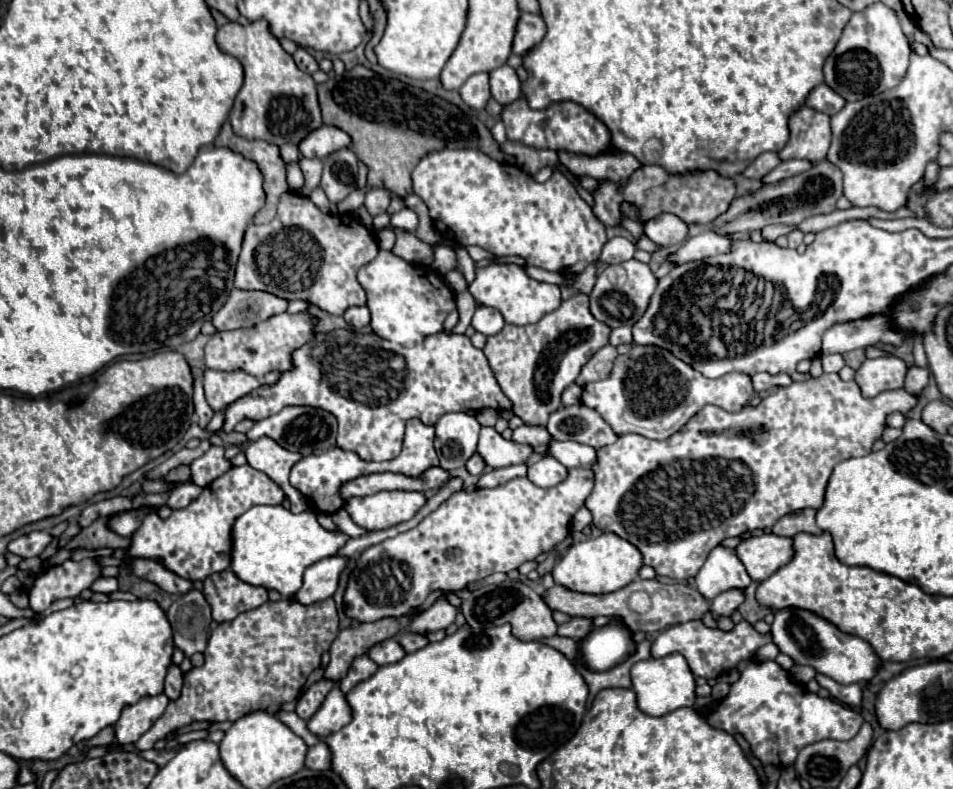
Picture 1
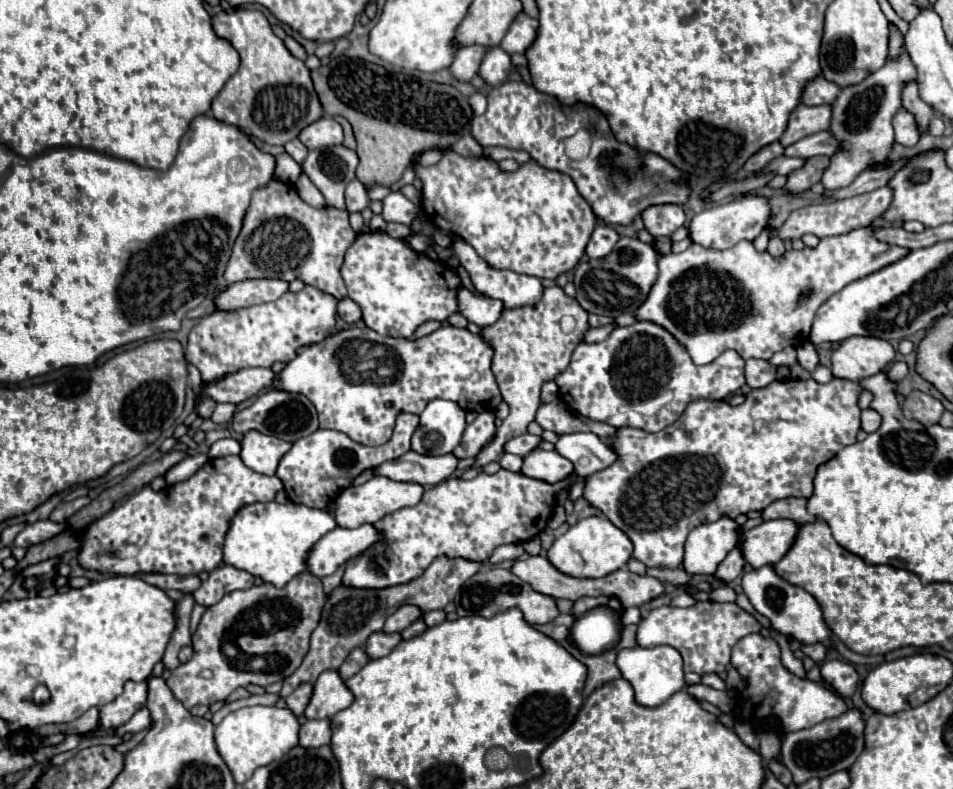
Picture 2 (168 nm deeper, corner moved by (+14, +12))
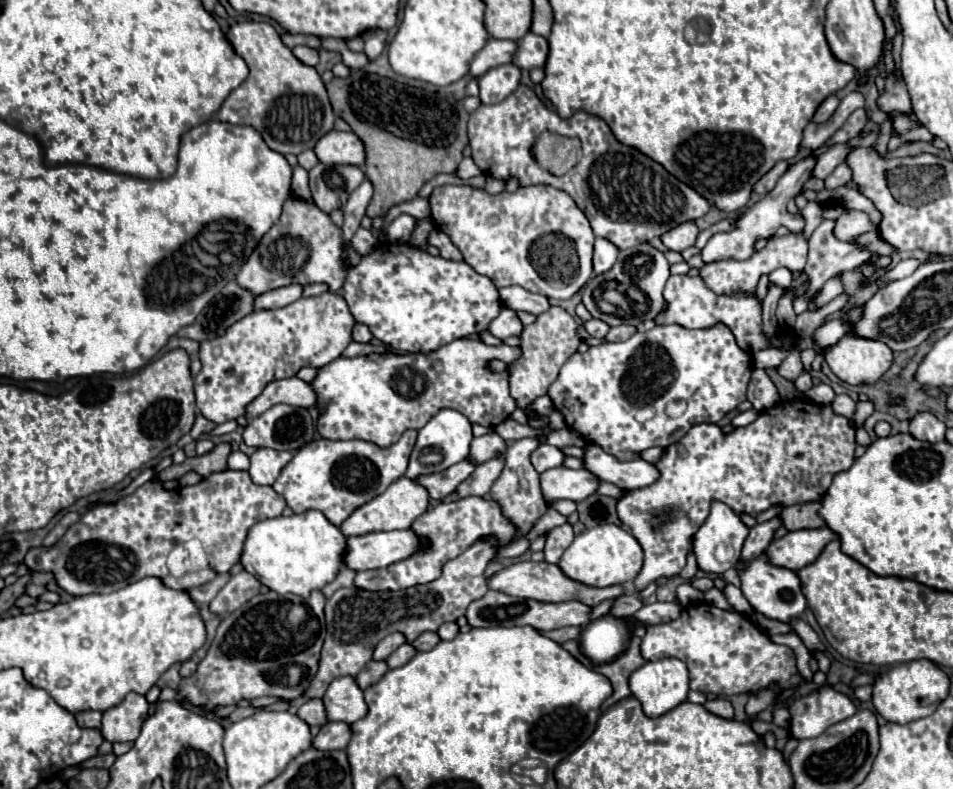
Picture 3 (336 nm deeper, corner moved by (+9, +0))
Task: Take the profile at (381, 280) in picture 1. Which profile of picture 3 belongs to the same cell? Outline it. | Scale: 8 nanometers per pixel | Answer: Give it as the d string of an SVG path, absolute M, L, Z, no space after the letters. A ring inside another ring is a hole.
M380 244L374 252L366 254L358 266L350 268L342 296L356 318L370 328L374 338L392 346L396 352L432 352L440 346L464 338L474 336L488 328L490 320L500 312L500 298L496 286L490 278L472 270L466 262L444 260L442 256L430 256L426 250L414 248L410 244Z

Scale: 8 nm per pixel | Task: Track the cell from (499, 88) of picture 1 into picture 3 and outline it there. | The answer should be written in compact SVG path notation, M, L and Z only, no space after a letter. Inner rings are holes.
M502 64L478 78L482 104L496 104L510 96L520 84L520 70L514 64Z

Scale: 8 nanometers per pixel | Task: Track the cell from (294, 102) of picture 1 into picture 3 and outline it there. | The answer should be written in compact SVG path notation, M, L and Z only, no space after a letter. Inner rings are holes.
M238 22L226 32L226 38L234 52L248 64L250 74L230 92L216 118L220 122L256 128L270 150L284 156L314 148L314 144L332 130L336 118L318 72L302 64L292 50L286 48L268 22Z

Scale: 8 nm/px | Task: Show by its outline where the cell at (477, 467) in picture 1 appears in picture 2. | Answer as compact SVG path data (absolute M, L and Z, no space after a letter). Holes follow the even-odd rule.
M481 412L477 414L475 422L469 424L463 432L463 438L459 446L453 450L453 454L461 458L473 458L487 442L495 436L495 414L493 412Z

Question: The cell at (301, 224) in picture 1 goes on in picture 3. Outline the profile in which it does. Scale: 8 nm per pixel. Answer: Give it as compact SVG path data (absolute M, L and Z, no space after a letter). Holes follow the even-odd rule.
M288 198L284 202L282 216L278 222L262 236L262 242L254 248L250 258L240 268L236 282L252 294L264 294L274 288L290 284L328 284L328 292L338 294L344 286L346 274L350 270L350 260L344 258L346 242L342 238L342 228L332 224L328 214L318 210L298 198Z

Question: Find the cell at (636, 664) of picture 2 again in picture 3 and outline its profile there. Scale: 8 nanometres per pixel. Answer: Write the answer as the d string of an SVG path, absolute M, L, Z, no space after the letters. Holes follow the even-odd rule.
M660 658L656 662L646 662L630 676L630 690L640 700L644 714L648 718L658 718L678 704L686 702L688 696L688 668L678 658Z

